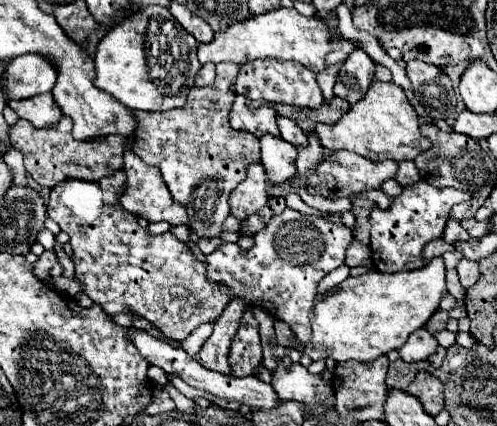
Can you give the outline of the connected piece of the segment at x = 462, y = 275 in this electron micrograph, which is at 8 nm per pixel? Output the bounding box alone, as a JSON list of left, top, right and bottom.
[457,259,479,289]

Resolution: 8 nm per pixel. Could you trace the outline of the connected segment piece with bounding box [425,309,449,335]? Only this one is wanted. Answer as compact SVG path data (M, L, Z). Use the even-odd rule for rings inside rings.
M439 309L439 311L437 311L433 317L431 317L431 321L425 325L425 329L427 329L431 335L435 335L435 333L439 333L439 331L443 331L443 329L445 329L447 319L449 319L449 313Z

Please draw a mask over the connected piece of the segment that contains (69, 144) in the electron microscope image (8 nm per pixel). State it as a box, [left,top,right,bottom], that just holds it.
[9,117,129,189]

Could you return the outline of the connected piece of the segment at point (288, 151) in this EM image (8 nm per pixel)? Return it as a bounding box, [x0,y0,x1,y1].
[261,137,297,185]

